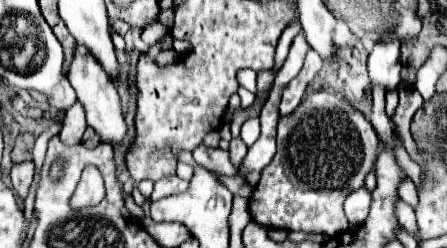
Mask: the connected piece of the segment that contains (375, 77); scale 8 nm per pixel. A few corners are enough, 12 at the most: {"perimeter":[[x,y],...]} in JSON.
{"perimeter":[[380,41],[368,73],[384,91],[400,85],[400,41]]}

